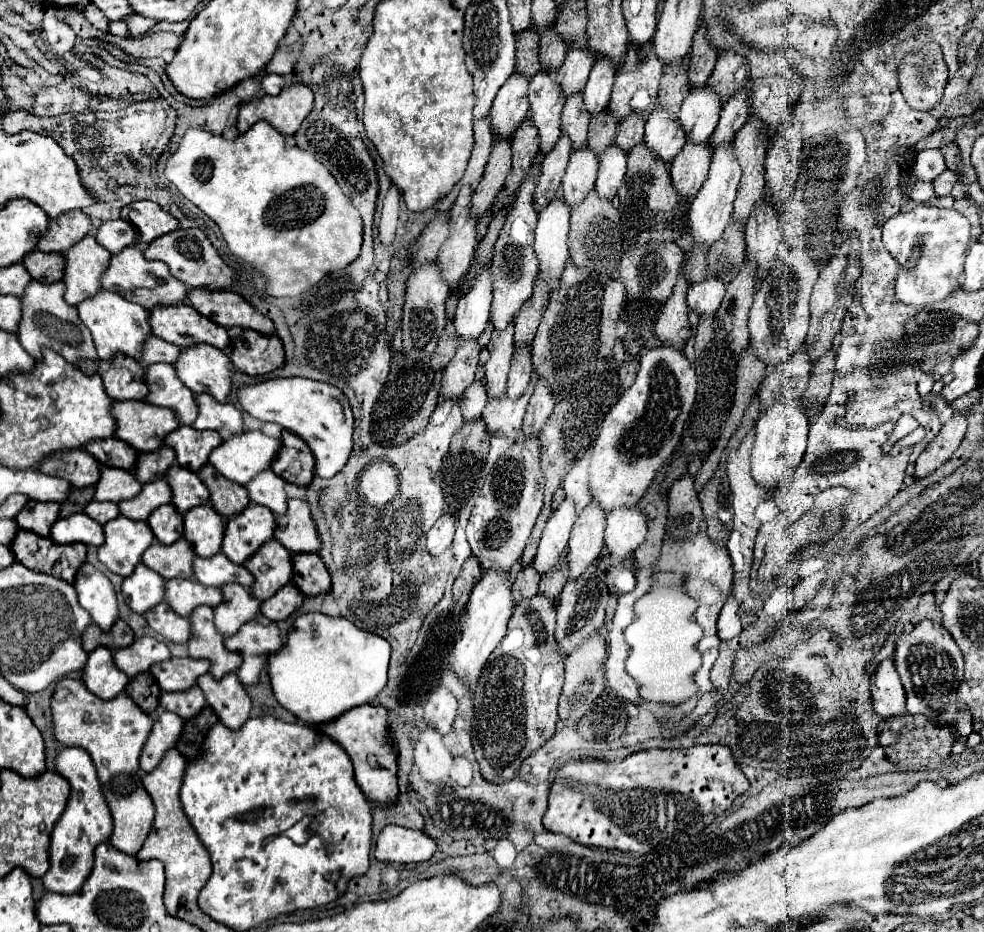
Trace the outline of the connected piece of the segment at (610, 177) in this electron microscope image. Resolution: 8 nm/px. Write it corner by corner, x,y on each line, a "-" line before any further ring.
611,145
609,149
605,149
605,153
601,155
601,165
595,181
595,189
601,199
611,201
615,197
625,177
625,169
627,169
625,165
627,165
627,157
617,145

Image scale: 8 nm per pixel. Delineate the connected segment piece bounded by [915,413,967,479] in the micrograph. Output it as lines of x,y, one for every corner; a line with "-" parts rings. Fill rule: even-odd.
955,413
953,419
943,423
939,435
927,445
927,449
915,461
915,479
923,479
947,463
955,449
961,445
967,429
967,421
961,413

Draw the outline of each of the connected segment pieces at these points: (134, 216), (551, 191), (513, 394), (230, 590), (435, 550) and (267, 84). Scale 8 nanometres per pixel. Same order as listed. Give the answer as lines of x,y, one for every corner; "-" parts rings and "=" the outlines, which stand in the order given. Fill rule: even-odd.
133,201
131,205
125,205
121,209
121,219
129,221
133,229
137,231
137,243
149,243
173,229
177,229
177,219
163,211
157,203
153,201
=
561,135
561,139
557,141
557,145
553,147
553,153
545,155
541,161
541,171
539,171
539,179
535,185
535,211
541,211
557,193
567,161
571,155
571,141
=
517,349
511,361
511,371
509,371
509,381
507,381
507,397
509,399
519,399
531,379
531,349
=
223,585
221,593
225,601
217,605
215,611
215,627
223,635
233,635
239,631
239,627
251,619
257,617
257,611
261,607
259,599
249,597
249,589
243,585
=
441,515
439,521
433,525
433,529
427,533
427,551
437,557
441,555
453,541
455,533
455,517
453,515
=
267,73
265,77
263,77
263,91
267,93
267,95
277,95
277,93
281,93
281,89
285,87
285,79
281,77
281,75
275,75
275,73

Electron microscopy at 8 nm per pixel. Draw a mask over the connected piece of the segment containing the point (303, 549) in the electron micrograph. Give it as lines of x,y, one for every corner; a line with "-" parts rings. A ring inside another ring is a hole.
289,499
287,513
275,517
275,521
275,539
281,541
291,553
317,553
321,547
309,505
305,501

